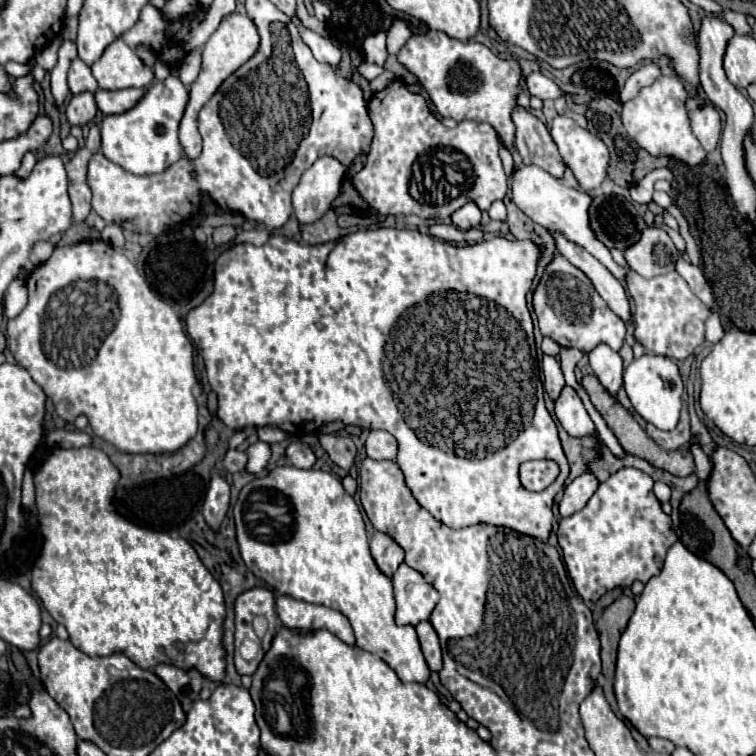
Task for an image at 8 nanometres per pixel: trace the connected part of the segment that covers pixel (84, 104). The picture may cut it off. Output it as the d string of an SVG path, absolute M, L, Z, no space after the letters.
M81 92L81 94L75 94L67 108L67 118L73 126L83 126L87 122L91 122L97 114L97 104L95 104L95 94L93 92Z

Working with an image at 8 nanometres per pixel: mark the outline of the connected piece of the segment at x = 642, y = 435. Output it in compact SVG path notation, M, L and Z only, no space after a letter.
M591 374L591 376L583 376L583 388L587 390L593 406L595 406L595 408L599 410L599 414L605 418L605 422L609 424L609 428L613 428L617 440L621 442L621 446L623 446L623 450L625 450L627 454L645 458L649 464L653 464L653 466L657 466L657 468L663 468L663 470L669 470L669 472L675 474L675 476L689 476L691 472L695 472L695 464L693 464L693 456L691 456L691 454L689 454L689 458L683 458L681 452L667 452L667 450L659 448L659 446L647 436L647 432L637 424L637 420L631 416L631 412L627 412L627 410L623 408L623 404L621 404L615 396L611 396L611 394L599 384L599 380L597 380L593 374Z

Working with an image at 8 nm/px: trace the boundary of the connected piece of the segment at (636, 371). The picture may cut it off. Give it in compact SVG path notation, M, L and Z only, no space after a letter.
M643 354L641 358L635 358L625 370L623 370L623 384L625 392L635 408L635 412L657 426L659 430L673 430L679 422L681 412L681 396L683 396L683 380L679 374L677 364L659 354Z

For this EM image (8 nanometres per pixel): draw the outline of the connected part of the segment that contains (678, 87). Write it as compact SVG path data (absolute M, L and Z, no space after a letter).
M659 76L651 86L641 88L633 100L627 100L623 104L623 126L625 126L627 134L651 156L669 156L669 158L681 160L689 166L701 164L701 162L705 162L707 152L703 150L703 146L691 132L691 120L689 120L689 110L687 110L685 102L687 102L687 90L679 78L677 76Z

